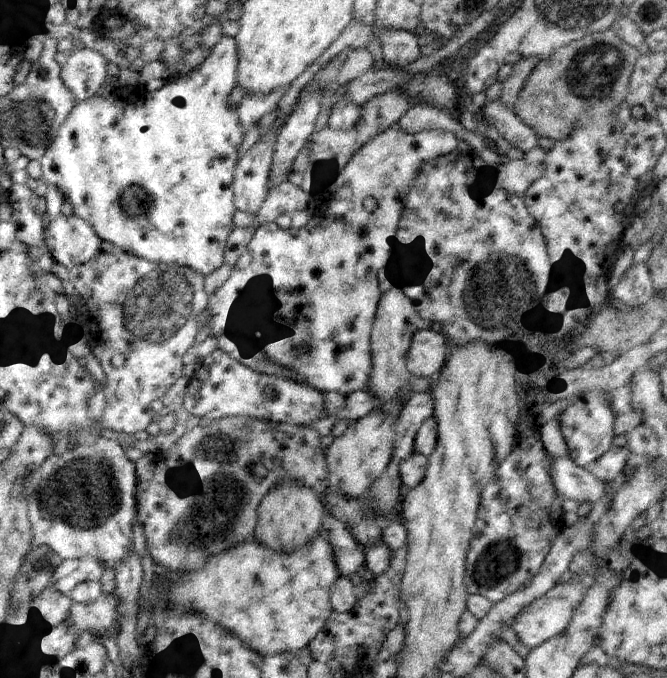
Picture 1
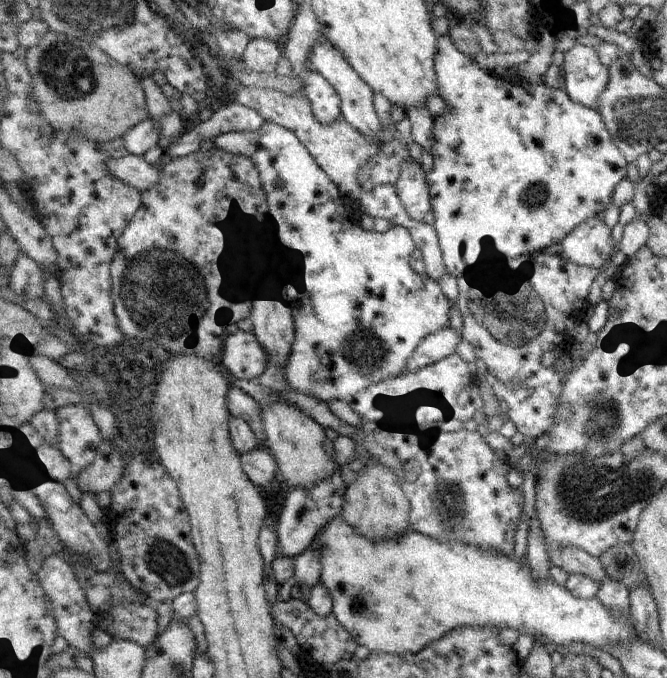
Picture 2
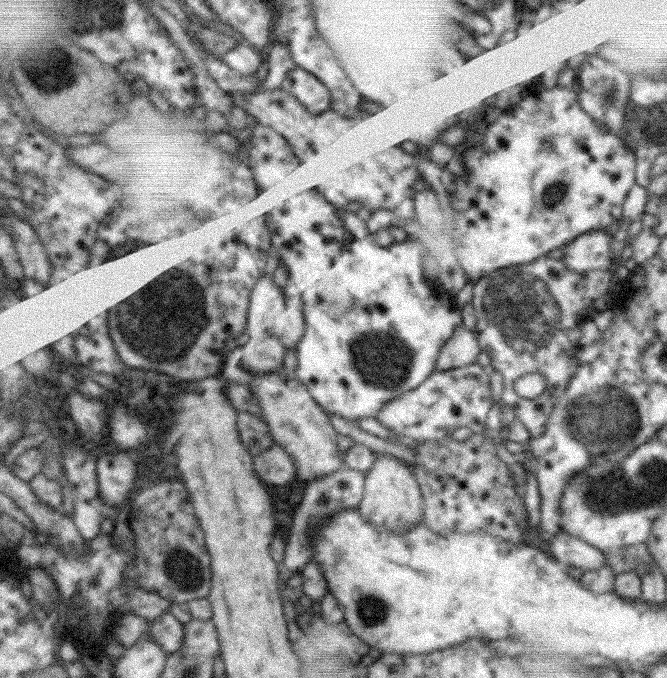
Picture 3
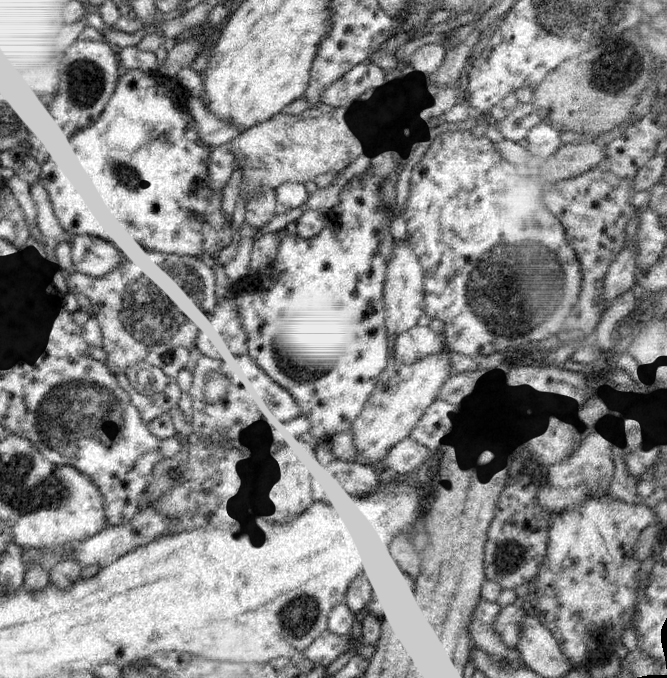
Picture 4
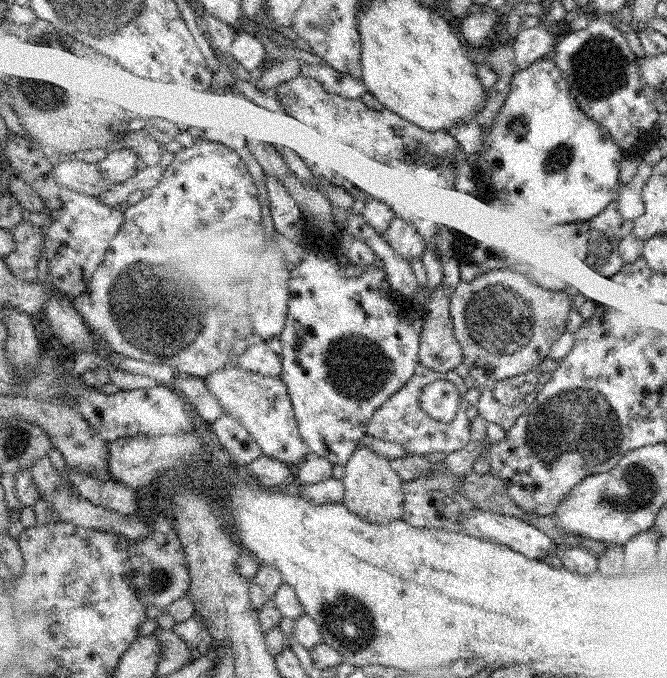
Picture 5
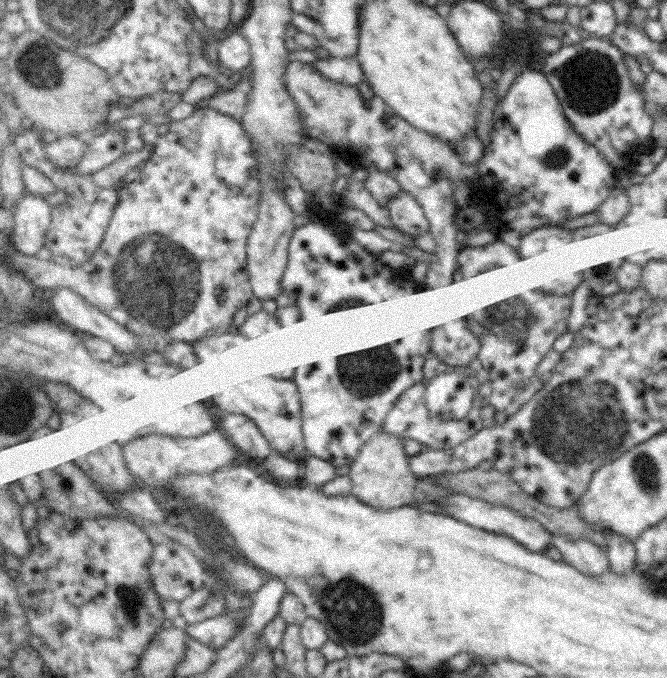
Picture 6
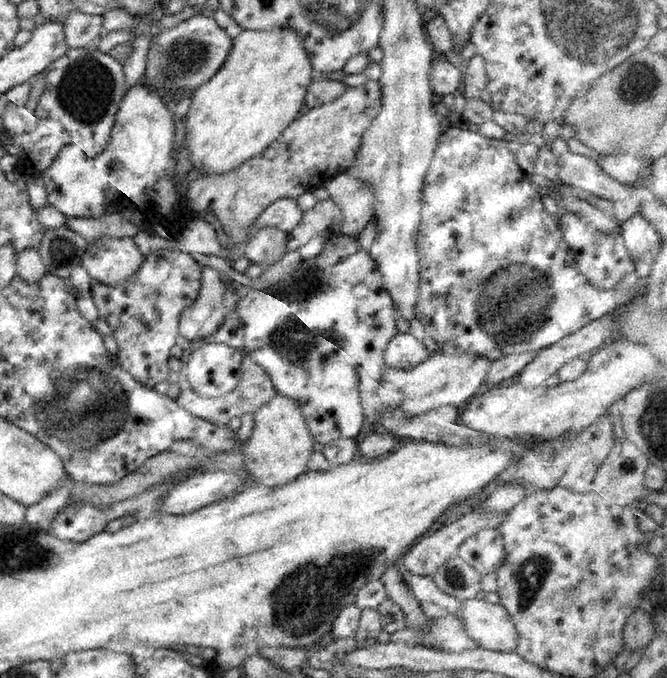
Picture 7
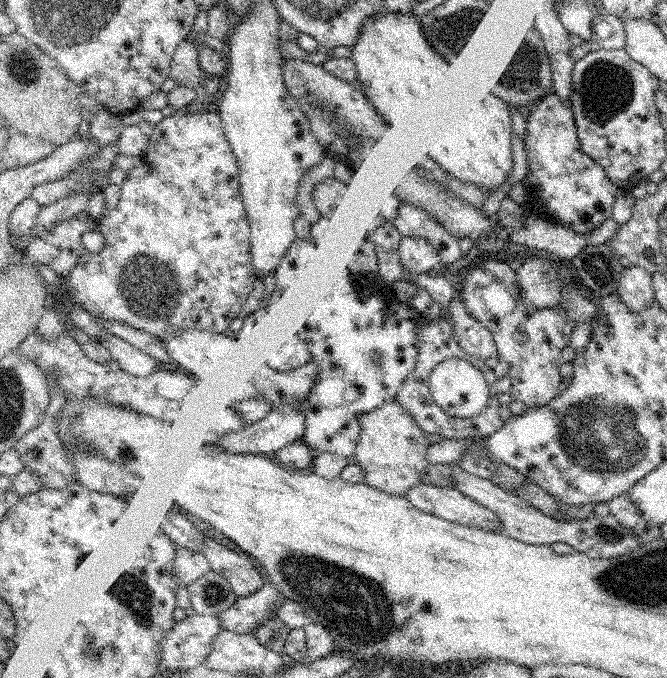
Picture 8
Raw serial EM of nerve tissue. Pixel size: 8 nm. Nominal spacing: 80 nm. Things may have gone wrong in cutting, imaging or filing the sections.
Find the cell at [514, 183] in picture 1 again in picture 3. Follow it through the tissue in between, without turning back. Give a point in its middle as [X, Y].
[98, 159]

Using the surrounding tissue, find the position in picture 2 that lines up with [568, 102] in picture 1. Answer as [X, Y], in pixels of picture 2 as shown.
[98, 102]

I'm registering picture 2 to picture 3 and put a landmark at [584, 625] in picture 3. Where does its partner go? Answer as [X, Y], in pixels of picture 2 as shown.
[571, 622]

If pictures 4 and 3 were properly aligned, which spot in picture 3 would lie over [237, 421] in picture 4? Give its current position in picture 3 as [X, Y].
[442, 427]

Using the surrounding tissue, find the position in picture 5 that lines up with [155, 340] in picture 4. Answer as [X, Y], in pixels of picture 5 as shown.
[503, 356]

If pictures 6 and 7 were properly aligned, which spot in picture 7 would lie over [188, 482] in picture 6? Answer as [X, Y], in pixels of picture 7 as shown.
[471, 461]

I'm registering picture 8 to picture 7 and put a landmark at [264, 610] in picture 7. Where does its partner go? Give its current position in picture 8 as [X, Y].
[398, 623]

